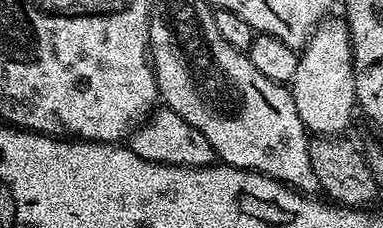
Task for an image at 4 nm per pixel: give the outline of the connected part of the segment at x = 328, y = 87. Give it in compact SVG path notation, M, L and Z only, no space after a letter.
M331 17L326 20L315 32L306 47L299 55L299 64L293 73L289 90L293 101L297 105L297 113L301 117L304 127L315 137L339 137L351 123L351 114L356 114L355 101L355 66L351 52L351 38L347 32L346 22L342 18Z

